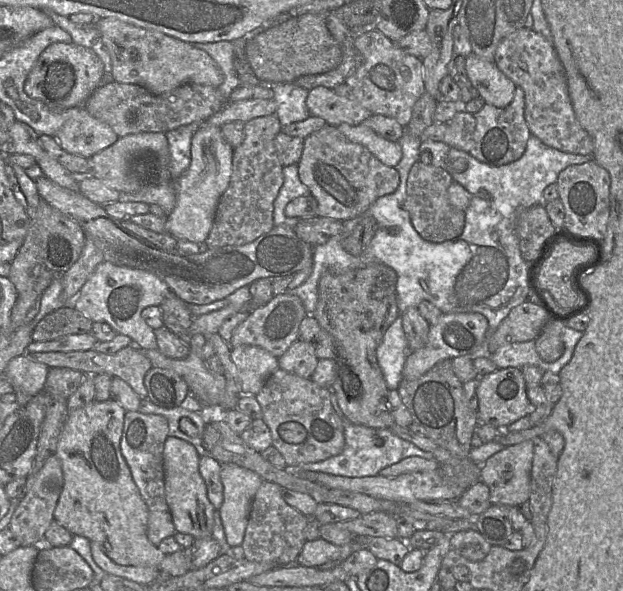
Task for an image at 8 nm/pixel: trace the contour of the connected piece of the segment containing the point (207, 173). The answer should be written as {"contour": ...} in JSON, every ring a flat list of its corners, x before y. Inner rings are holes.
{"contour":[[201,124,193,133,191,162,187,170,172,181,175,206,166,217,166,232,176,239,203,243,207,238,220,197,228,187,232,172,233,148,225,141,221,127]]}

